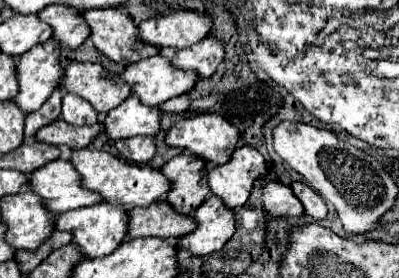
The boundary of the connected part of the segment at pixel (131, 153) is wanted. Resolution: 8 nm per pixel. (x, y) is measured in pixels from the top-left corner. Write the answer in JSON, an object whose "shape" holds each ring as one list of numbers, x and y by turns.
{"shape":[[137,135,137,137,129,137,129,139,119,139,115,143,117,151,121,153,123,159,131,161,131,163,139,163,145,165,151,161,151,157,155,155,155,143,153,137,145,137,145,135]]}

